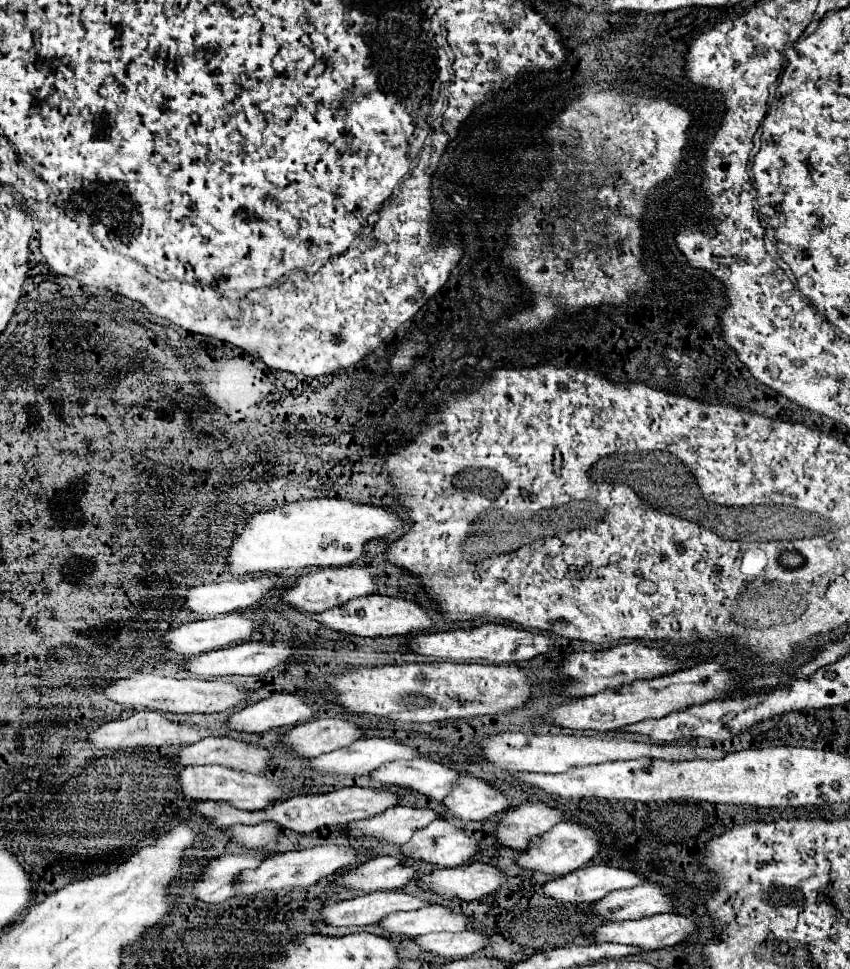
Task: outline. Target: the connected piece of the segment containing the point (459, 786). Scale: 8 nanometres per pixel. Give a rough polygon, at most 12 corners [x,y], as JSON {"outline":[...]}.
{"outline":[[458,776],[442,804],[462,822],[496,818],[502,792]]}

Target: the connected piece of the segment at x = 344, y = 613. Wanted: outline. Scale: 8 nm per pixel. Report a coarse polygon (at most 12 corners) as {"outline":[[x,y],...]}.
{"outline":[[378,594],[312,614],[354,636],[404,636],[432,628],[412,600]]}

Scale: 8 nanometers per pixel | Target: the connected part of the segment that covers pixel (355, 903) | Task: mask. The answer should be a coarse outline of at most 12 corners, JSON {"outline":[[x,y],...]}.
{"outline":[[370,892],[320,910],[328,926],[368,926],[428,902],[396,892]]}

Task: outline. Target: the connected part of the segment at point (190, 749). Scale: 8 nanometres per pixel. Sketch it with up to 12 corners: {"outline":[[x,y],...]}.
{"outline":[[204,738],[178,766],[224,766],[260,774],[272,752],[232,738]]}

